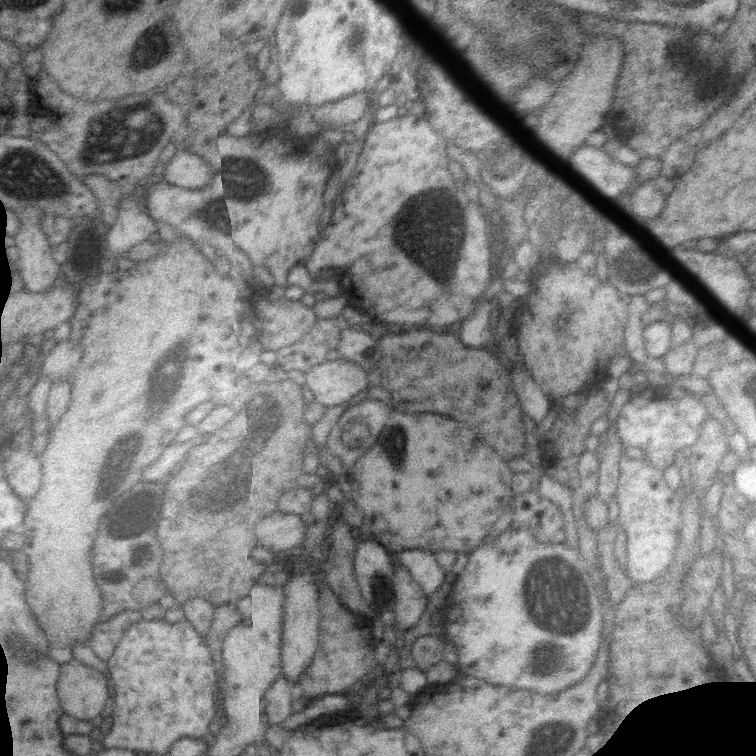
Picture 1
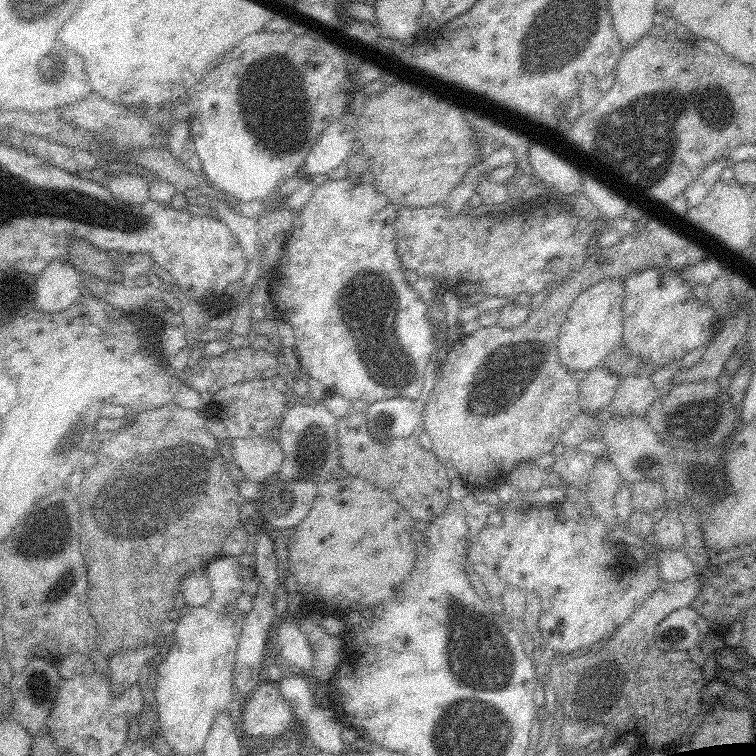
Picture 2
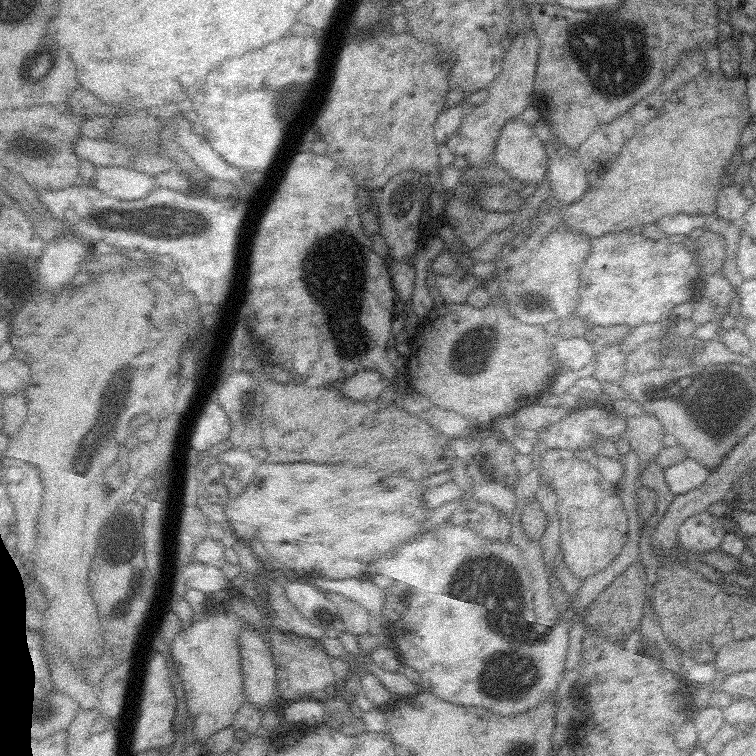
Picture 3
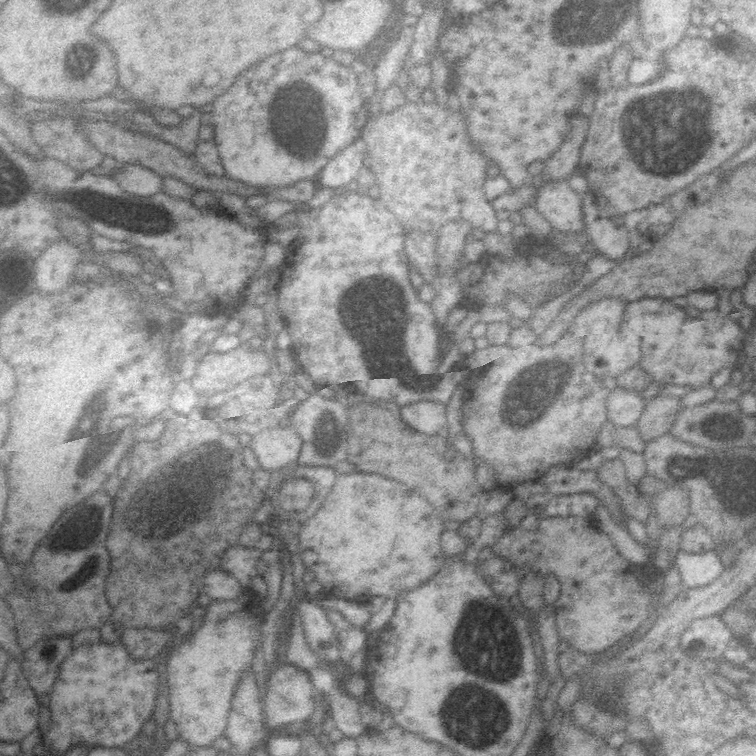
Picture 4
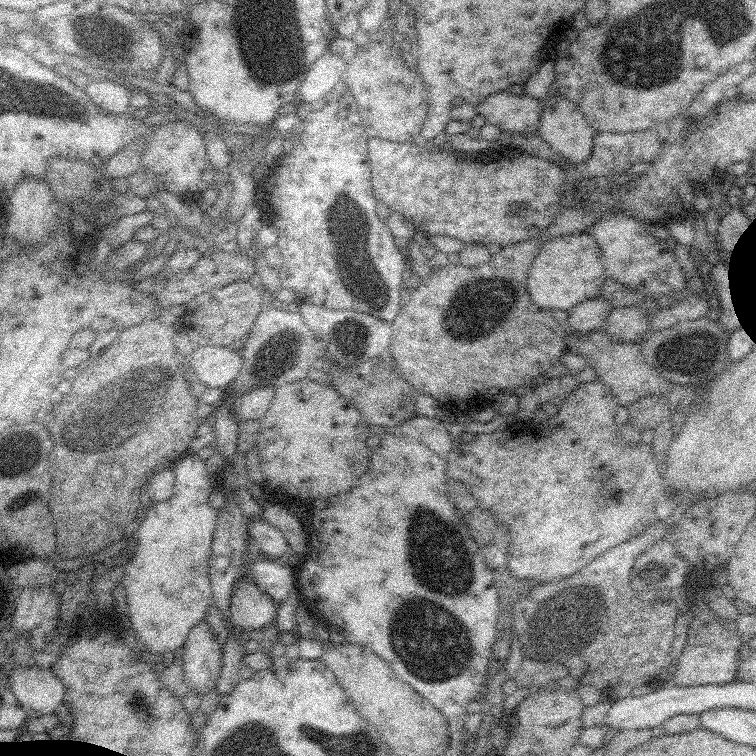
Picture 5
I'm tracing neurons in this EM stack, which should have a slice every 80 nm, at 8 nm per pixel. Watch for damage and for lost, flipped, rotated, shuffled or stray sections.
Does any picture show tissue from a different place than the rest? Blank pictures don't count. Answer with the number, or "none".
none

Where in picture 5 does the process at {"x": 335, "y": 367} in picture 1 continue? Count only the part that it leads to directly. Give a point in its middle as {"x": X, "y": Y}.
{"x": 219, "y": 368}

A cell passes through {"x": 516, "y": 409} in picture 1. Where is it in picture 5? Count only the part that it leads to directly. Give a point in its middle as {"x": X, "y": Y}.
{"x": 383, "y": 396}

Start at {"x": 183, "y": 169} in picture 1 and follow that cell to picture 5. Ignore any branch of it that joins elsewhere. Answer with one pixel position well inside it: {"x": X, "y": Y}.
{"x": 112, "y": 98}

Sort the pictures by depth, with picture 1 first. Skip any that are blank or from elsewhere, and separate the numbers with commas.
1, 3, 4, 2, 5

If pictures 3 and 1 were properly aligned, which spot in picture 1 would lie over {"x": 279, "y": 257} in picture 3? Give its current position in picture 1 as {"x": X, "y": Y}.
{"x": 370, "y": 228}

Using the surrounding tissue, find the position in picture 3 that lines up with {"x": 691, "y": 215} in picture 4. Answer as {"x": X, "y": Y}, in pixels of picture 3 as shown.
{"x": 647, "y": 142}

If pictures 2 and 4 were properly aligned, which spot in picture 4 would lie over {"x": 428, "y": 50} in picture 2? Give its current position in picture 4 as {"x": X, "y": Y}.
{"x": 460, "y": 31}

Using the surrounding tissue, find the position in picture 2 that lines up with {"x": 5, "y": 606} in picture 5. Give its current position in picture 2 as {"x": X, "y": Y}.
{"x": 50, "y": 706}

